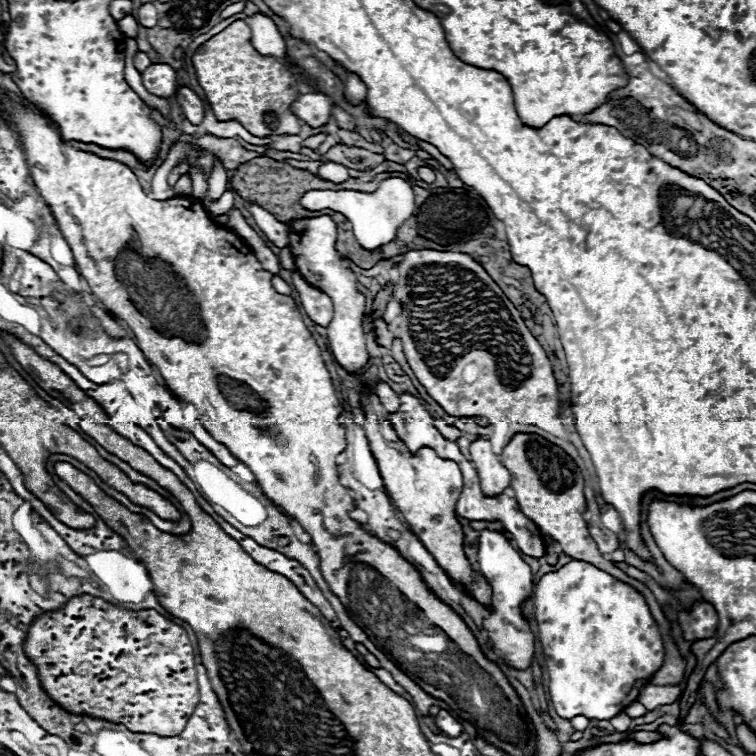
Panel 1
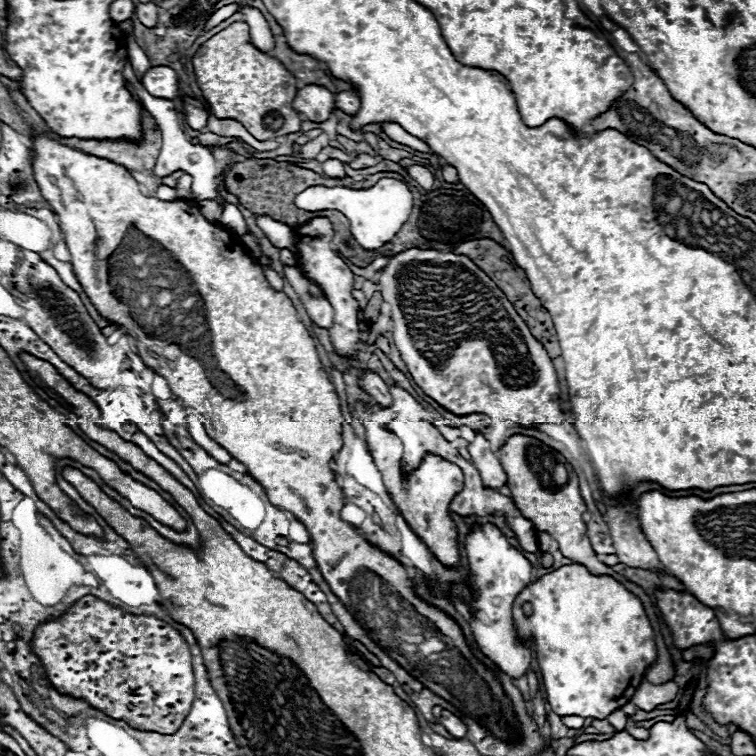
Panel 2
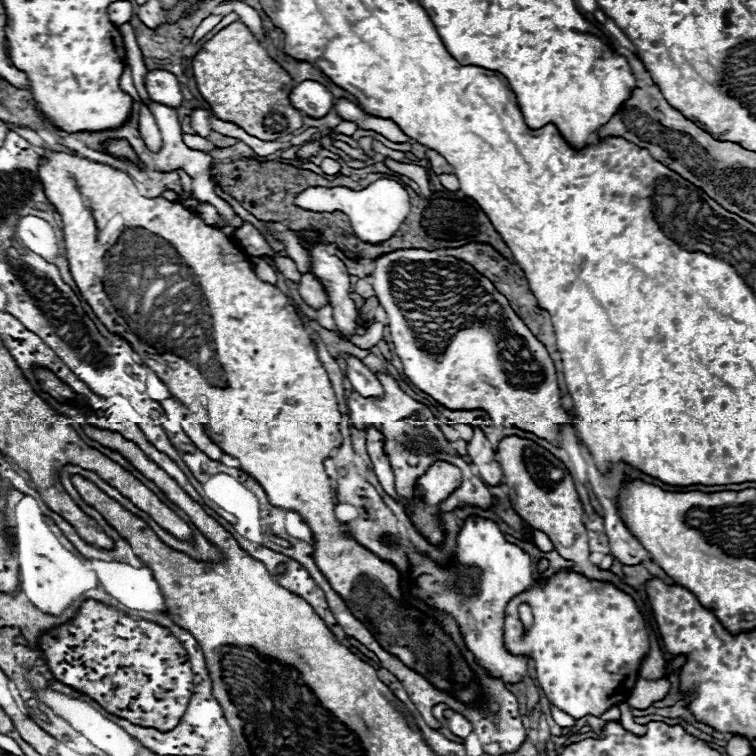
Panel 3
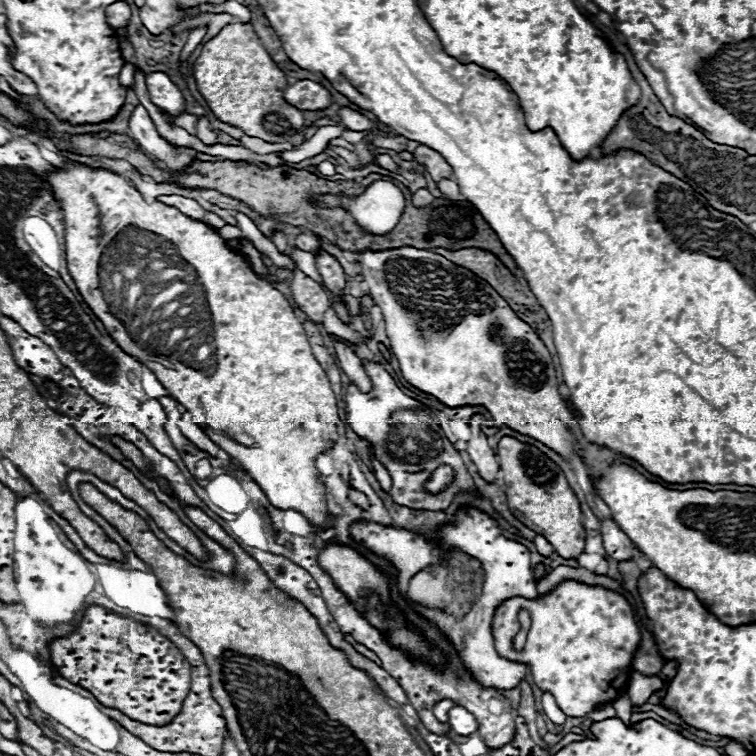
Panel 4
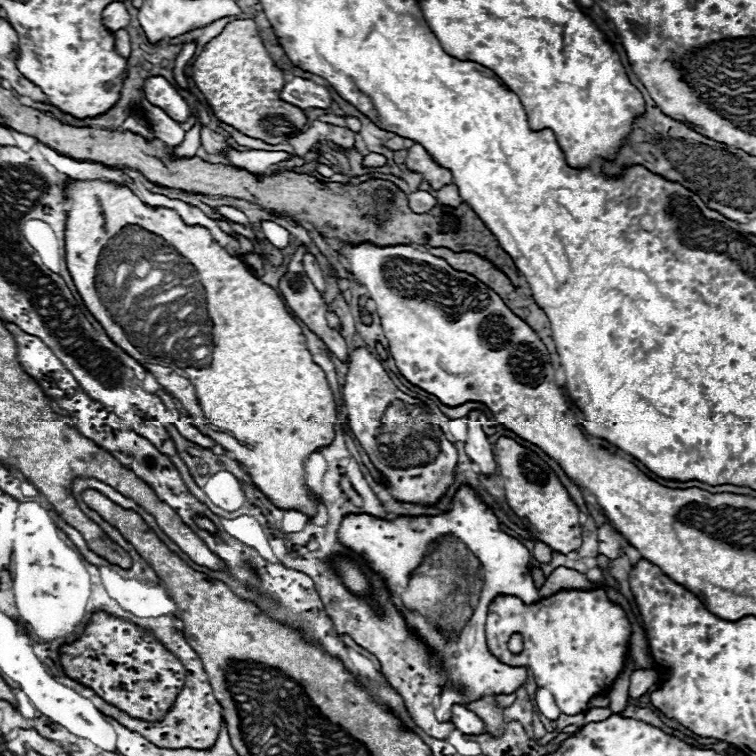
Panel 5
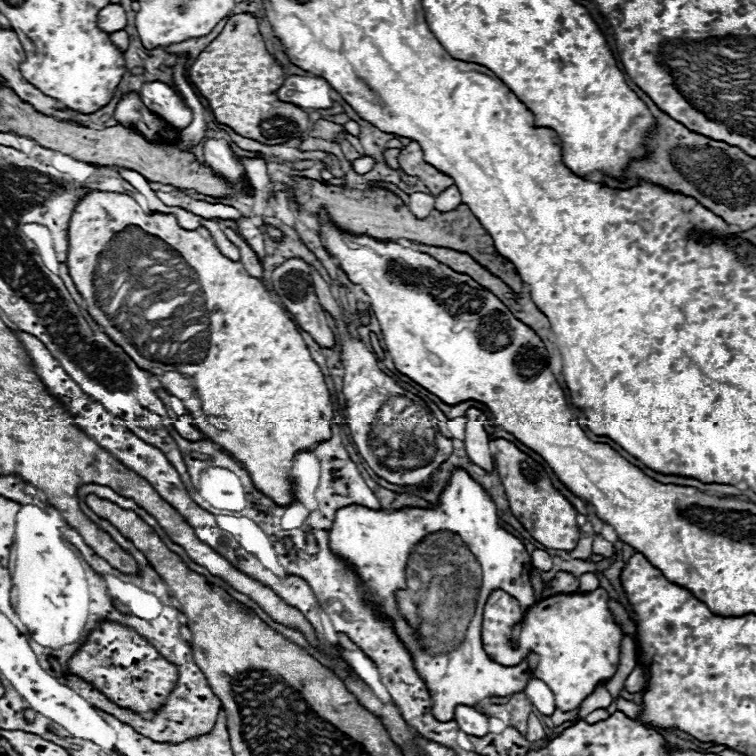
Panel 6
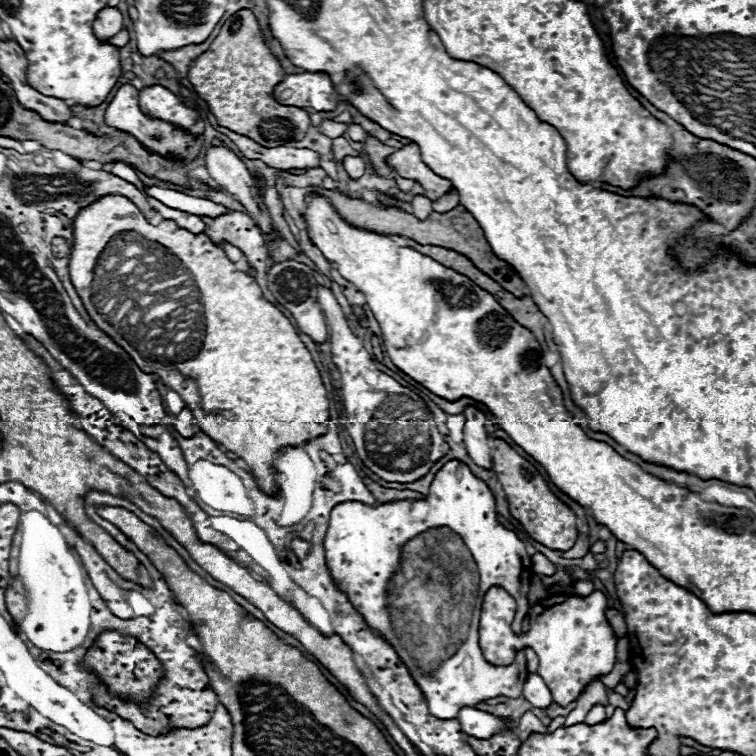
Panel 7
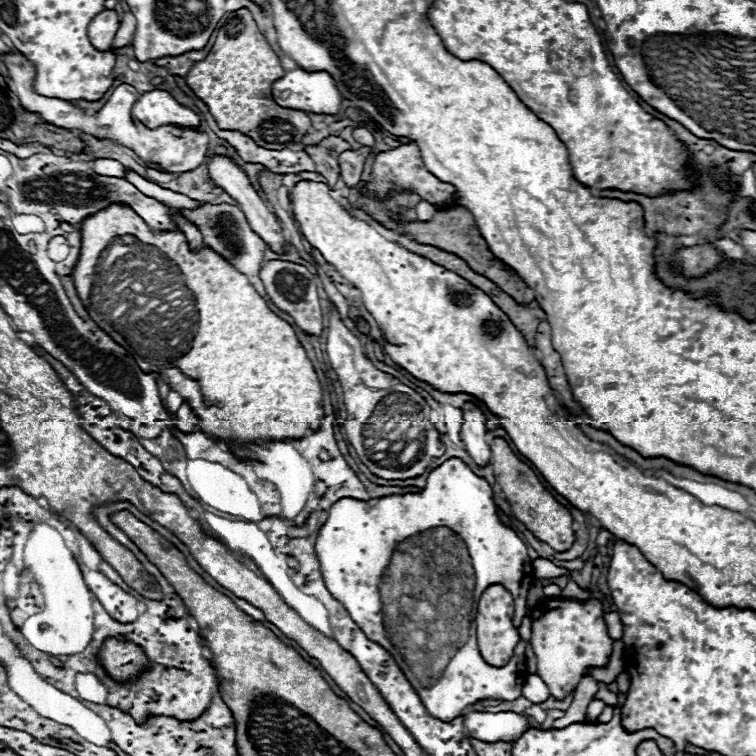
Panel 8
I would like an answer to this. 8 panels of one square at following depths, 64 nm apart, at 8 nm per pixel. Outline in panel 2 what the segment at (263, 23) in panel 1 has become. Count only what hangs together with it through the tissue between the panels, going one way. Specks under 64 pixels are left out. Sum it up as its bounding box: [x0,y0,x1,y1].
[240,8,276,52]

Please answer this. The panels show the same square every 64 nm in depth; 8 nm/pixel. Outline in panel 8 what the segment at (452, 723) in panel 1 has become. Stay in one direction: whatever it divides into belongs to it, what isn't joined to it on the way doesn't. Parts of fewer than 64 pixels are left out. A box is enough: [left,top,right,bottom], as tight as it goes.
[462,712,528,742]

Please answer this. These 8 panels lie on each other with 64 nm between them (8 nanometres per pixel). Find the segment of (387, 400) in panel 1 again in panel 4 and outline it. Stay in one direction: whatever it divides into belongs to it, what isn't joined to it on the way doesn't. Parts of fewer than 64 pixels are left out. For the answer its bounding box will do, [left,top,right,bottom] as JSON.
[334,342,372,394]

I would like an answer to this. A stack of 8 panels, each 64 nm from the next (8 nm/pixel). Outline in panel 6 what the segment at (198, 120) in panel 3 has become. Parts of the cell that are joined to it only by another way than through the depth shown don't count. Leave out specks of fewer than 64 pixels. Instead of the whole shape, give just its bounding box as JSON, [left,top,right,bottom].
[204,138,246,184]

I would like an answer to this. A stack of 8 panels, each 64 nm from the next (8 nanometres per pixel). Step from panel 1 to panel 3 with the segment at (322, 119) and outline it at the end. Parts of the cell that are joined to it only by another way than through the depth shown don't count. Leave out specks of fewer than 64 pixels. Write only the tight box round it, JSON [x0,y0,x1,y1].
[290,80,334,118]

